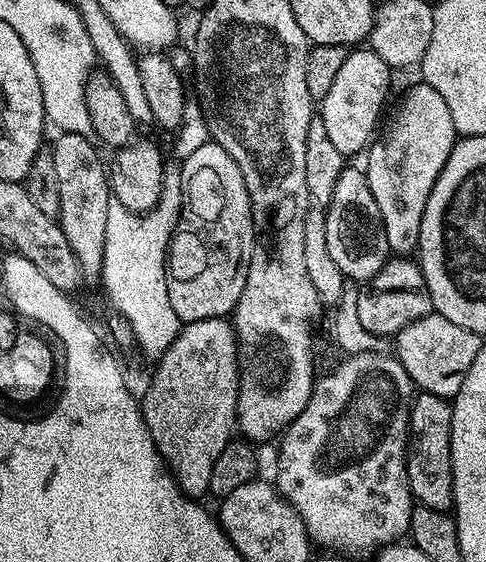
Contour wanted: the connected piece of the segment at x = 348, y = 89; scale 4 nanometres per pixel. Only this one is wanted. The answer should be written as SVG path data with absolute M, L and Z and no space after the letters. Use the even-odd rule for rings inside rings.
M355 49L347 54L333 86L321 100L321 118L325 133L333 141L334 147L345 157L366 152L369 144L376 138L375 126L383 115L383 106L387 103L387 90L391 87L392 68L387 66L377 53L370 49Z

